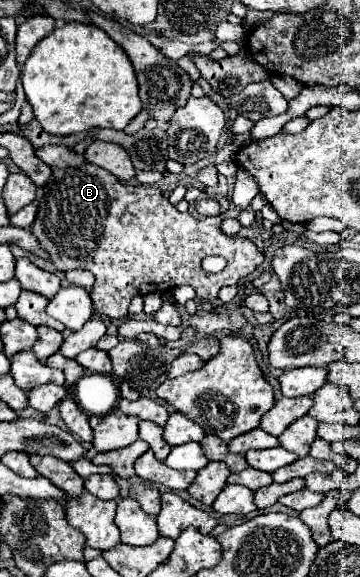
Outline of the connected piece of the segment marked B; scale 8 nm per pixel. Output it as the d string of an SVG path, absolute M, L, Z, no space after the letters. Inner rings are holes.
M82 164L78 168L52 168L52 176L44 186L44 196L38 200L38 214L32 224L32 234L38 238L40 246L50 254L56 270L86 268L96 276L90 298L94 312L106 318L124 318L128 304L134 296L148 292L168 292L180 284L188 284L196 290L196 298L204 302L214 302L222 286L238 284L256 266L262 264L264 254L254 246L252 240L240 236L226 236L220 232L220 216L194 218L190 212L178 212L168 198L154 186L132 186L114 178L110 172L94 166ZM204 256L222 256L228 264L218 274L208 274L202 268Z

